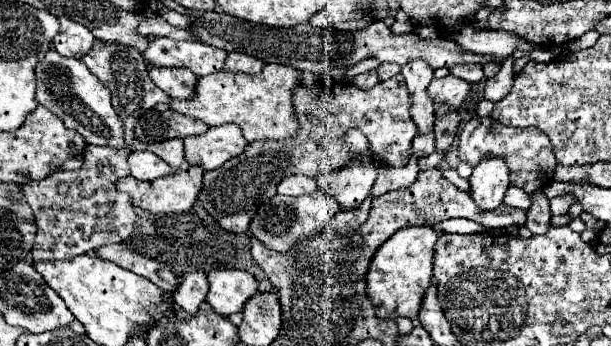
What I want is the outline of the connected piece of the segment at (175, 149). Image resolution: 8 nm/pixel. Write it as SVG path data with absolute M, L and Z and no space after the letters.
M172 138L172 140L164 140L164 142L154 142L154 144L142 144L142 142L134 140L130 150L138 150L138 148L146 148L150 152L154 152L156 156L160 156L172 168L180 168L182 162L184 162L184 142L180 138Z

